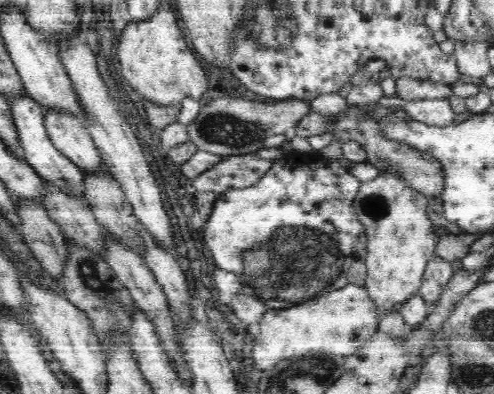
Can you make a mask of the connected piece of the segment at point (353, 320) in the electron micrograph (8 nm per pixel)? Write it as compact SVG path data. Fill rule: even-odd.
M347 283L343 288L332 289L328 293L321 294L307 303L285 309L283 311L270 310L261 319L259 338L256 338L253 347L253 360L257 368L271 368L278 361L289 358L293 355L325 351L333 354L334 357L348 357L363 348L368 339L379 332L379 322L383 314L380 308L371 297L371 292L364 285Z

